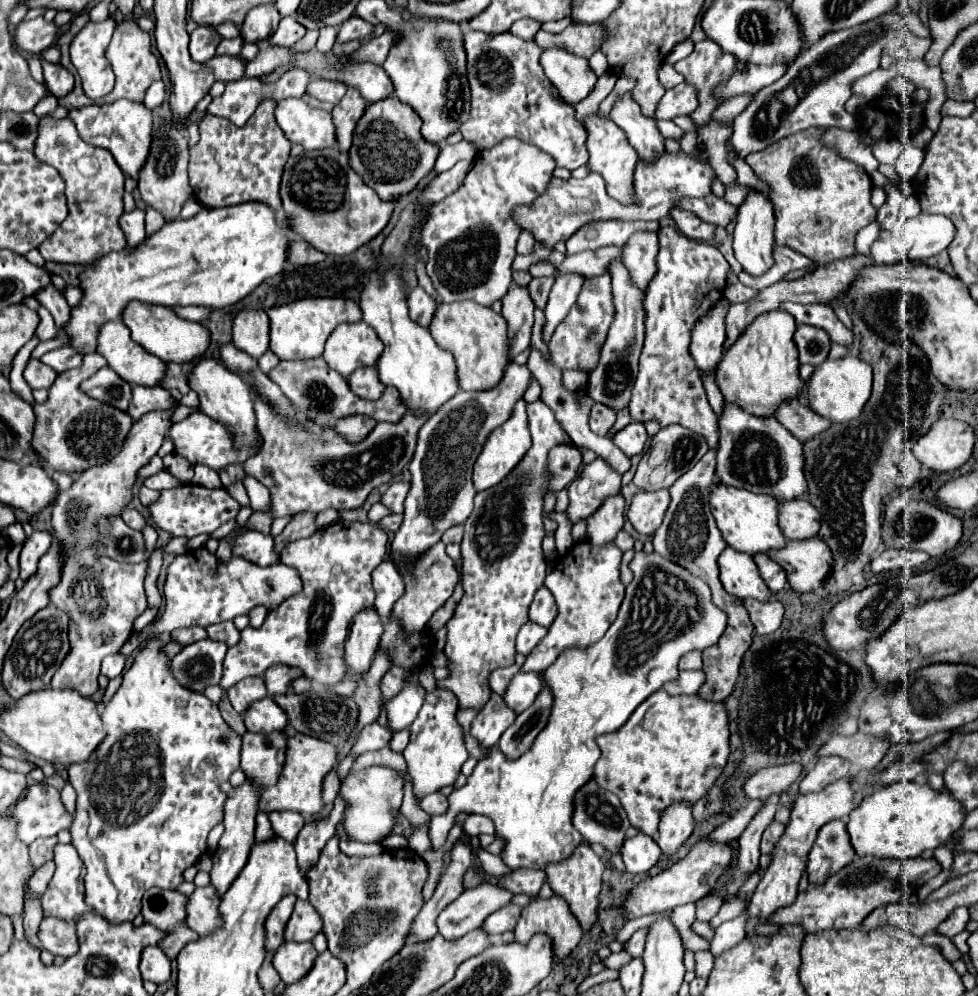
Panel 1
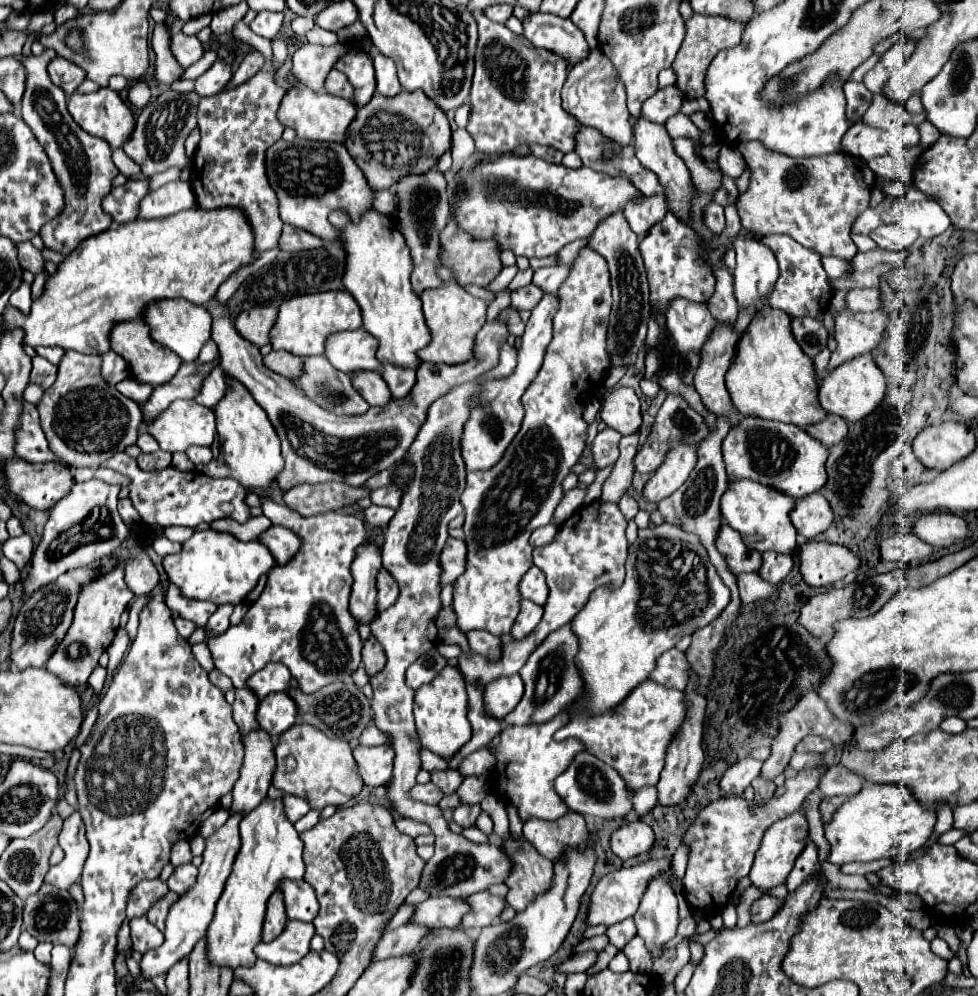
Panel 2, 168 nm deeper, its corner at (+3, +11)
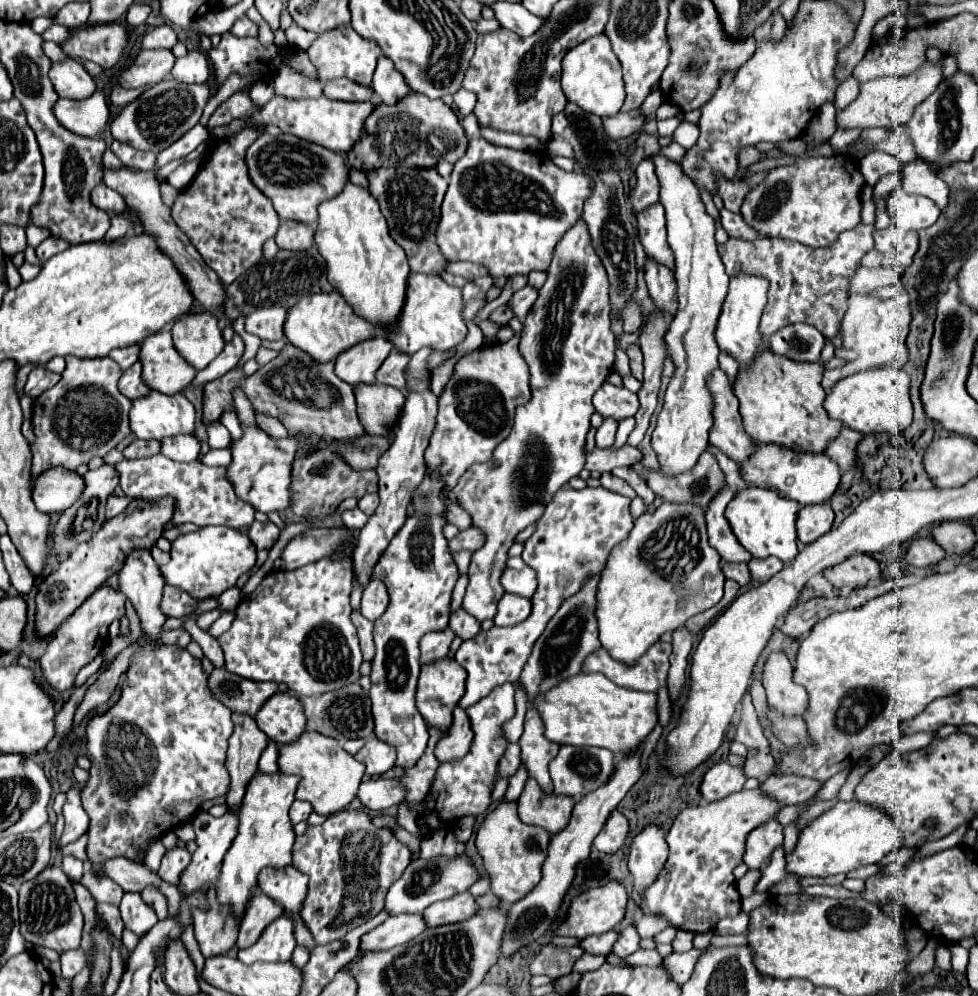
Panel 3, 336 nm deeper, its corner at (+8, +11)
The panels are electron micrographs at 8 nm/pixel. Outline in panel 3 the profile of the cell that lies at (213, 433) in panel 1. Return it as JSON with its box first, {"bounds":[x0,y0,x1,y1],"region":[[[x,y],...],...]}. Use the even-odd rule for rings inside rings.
{"bounds":[130,391,194,439],"region":[[[150,391],[148,397],[132,401],[130,429],[140,439],[162,439],[194,431],[194,405],[182,395]]]}

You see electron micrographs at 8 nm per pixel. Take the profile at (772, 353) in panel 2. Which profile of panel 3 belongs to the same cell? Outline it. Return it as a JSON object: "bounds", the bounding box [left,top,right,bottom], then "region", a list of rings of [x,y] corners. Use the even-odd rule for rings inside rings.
{"bounds":[734,341,842,453],"region":[[[764,341],[764,351],[756,357],[750,369],[746,369],[744,373],[738,373],[736,385],[734,385],[734,395],[740,401],[740,415],[744,419],[744,429],[748,431],[748,435],[756,443],[766,443],[766,445],[774,443],[774,445],[784,445],[796,451],[822,453],[828,441],[832,441],[832,437],[838,437],[842,429],[840,421],[830,419],[824,409],[826,391],[820,385],[822,373],[824,373],[824,367],[820,367],[820,363],[794,363],[786,357],[770,353],[768,343]]]}

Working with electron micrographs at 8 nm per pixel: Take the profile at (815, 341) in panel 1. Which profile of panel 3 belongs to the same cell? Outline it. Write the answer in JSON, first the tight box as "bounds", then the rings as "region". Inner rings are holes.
{"bounds":[768,323,824,363],"region":[[[796,323],[796,325],[786,325],[778,333],[774,333],[768,339],[768,345],[776,355],[788,357],[792,361],[812,363],[820,359],[824,337],[818,329],[812,329],[812,325]]]}

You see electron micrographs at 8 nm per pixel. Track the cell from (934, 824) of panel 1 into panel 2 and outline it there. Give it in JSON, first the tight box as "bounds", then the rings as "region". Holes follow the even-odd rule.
{"bounds":[825,785,937,865],"region":[[[865,785],[857,795],[847,799],[833,815],[831,823],[825,825],[825,837],[831,843],[831,855],[829,861],[843,865],[847,861],[873,861],[881,857],[897,857],[907,855],[919,847],[925,845],[929,835],[933,833],[933,827],[937,823],[937,815],[929,813],[921,801],[913,797],[913,791],[903,785]]]}

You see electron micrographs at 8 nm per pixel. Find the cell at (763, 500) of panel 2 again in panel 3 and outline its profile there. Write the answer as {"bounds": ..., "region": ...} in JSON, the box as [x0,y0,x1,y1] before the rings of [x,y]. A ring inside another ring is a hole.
{"bounds":[726,487,800,563],"region":[[[748,487],[740,491],[732,503],[726,509],[726,519],[738,537],[740,545],[752,553],[752,557],[762,559],[766,555],[764,551],[754,549],[784,549],[784,553],[768,553],[768,557],[778,557],[780,561],[788,563],[798,555],[798,537],[796,537],[796,513],[800,511],[800,505],[796,501],[790,501],[786,497],[780,497],[776,491],[760,489],[760,487]]]}

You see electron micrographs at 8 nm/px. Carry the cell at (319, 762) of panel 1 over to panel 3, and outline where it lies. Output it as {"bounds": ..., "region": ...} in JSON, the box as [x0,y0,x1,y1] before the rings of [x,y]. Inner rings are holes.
{"bounds":[278,731,364,815],"region":[[[306,731],[298,741],[280,747],[278,767],[282,773],[300,775],[302,781],[296,791],[296,799],[308,801],[318,815],[332,815],[350,805],[364,777],[364,765],[346,753],[332,737]]]}

